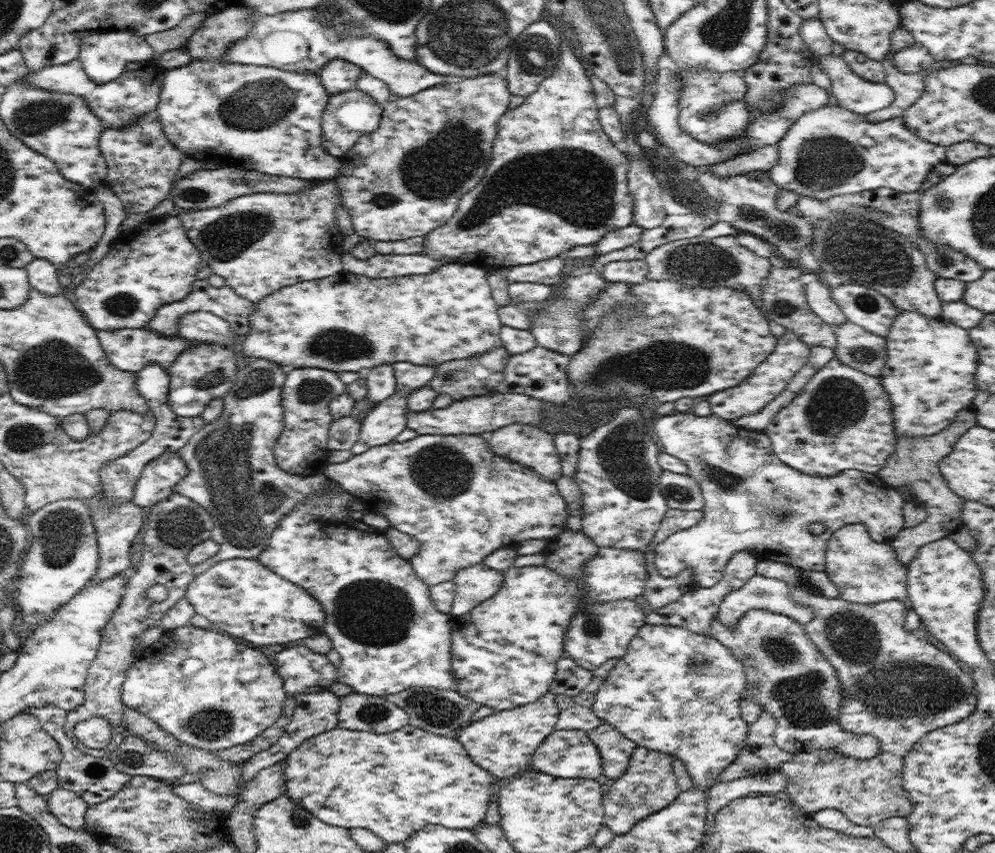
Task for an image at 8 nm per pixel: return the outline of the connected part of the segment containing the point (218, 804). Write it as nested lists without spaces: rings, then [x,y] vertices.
[[[200,780],[190,781],[188,784],[179,784],[175,788],[178,797],[188,801],[190,804],[197,804],[206,812],[220,810],[223,814],[229,813],[237,804],[238,795],[216,795],[206,790]]]

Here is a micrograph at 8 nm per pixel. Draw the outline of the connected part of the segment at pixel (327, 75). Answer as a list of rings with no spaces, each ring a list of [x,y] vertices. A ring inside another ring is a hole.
[[[334,60],[325,64],[318,76],[331,96],[354,88],[363,71],[346,60]]]

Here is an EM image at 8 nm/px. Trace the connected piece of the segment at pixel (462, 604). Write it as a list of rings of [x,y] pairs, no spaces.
[[[484,562],[459,570],[452,579],[456,591],[450,614],[460,616],[470,612],[480,602],[497,594],[504,580],[504,571],[494,570]]]

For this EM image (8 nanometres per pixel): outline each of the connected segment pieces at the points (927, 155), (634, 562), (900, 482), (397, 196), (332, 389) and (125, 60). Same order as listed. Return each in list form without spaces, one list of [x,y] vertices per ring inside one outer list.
[[[834,106],[806,112],[777,144],[777,163],[770,168],[770,180],[779,188],[801,196],[826,200],[834,195],[853,195],[863,190],[890,187],[905,193],[916,193],[926,181],[933,166],[946,162],[946,147],[920,138],[905,125],[904,116],[880,122],[868,122],[866,116]]]
[[[600,547],[594,560],[583,568],[584,587],[588,590],[589,600],[610,602],[616,600],[635,599],[644,593],[648,580],[645,552],[615,547]]]
[[[970,405],[960,410],[954,422],[936,434],[929,437],[900,437],[897,439],[894,454],[878,472],[879,477],[894,489],[909,486],[913,492],[913,500],[922,505],[928,514],[924,523],[916,524],[912,529],[904,528],[892,539],[890,544],[894,548],[898,562],[908,565],[922,546],[949,537],[951,532],[962,526],[961,517],[965,500],[949,487],[948,481],[940,472],[939,462],[952,452],[960,436],[976,425],[978,421]]]
[[[496,74],[479,75],[473,78],[464,78],[462,82],[454,84],[443,83],[421,90],[408,97],[398,97],[396,101],[388,101],[383,105],[383,114],[380,126],[374,132],[365,134],[358,139],[348,152],[341,157],[340,174],[334,178],[334,183],[340,189],[341,203],[351,216],[351,223],[356,234],[371,240],[406,240],[415,236],[426,236],[439,226],[445,225],[449,218],[458,210],[460,199],[470,192],[478,182],[482,181],[487,172],[493,155],[493,140],[496,138],[499,119],[509,110],[510,98],[508,82]]]
[[[304,367],[287,374],[282,387],[284,428],[274,447],[277,465],[287,473],[300,477],[314,476],[325,472],[329,465],[329,428],[335,419],[330,412],[330,403],[347,387],[337,372]]]
[[[102,32],[83,37],[80,40],[78,60],[86,75],[96,83],[108,83],[118,79],[130,62],[142,62],[152,59],[154,50],[144,37],[126,32]]]

